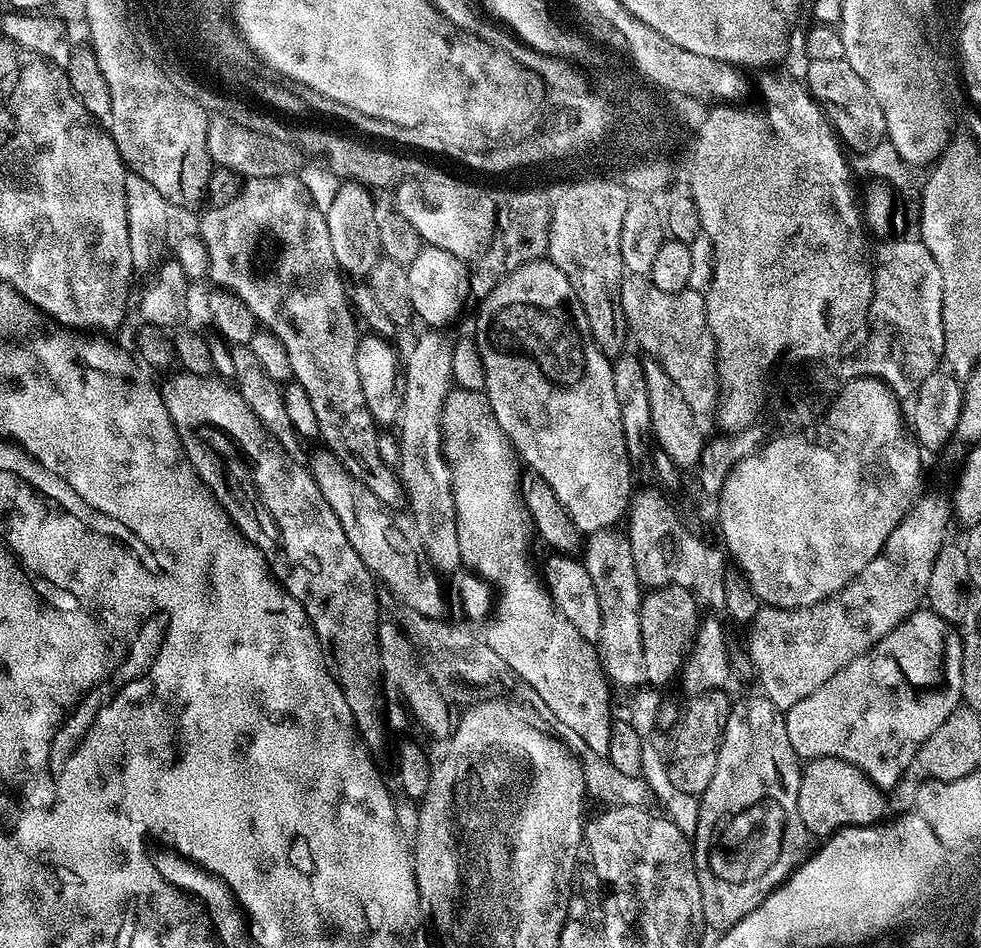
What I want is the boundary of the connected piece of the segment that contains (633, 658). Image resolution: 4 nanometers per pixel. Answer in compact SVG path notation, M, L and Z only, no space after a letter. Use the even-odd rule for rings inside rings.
M611 526L587 533L582 544L582 563L590 574L594 594L598 594L598 610L602 610L602 630L598 641L600 666L613 685L628 686L641 683L644 677L640 630L642 585L634 570L634 554L630 554L628 537L618 529Z

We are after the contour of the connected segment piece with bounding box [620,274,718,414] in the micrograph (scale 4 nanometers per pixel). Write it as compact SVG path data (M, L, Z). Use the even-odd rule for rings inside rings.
M628 274L620 281L620 309L631 339L636 339L637 346L648 352L644 354L660 363L697 414L703 413L704 396L715 397L718 392L716 342L710 334L704 297L705 293L690 287L666 294L666 290L658 290L647 276Z

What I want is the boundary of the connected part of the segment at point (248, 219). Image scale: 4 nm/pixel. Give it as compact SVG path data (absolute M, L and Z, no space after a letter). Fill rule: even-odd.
M296 174L274 178L247 177L240 185L238 198L226 202L226 206L209 209L198 228L202 242L206 242L206 254L210 254L207 279L242 298L254 314L257 325L267 328L278 338L278 342L282 342L282 346L286 346L295 383L304 387L310 406L314 406L314 418L318 418L319 439L323 447L334 453L345 470L362 482L387 509L403 509L406 504L404 487L397 469L382 462L378 454L378 425L366 406L366 398L362 398L356 365L358 320L346 288L344 292L345 277L336 265L334 246L330 246L325 213L314 203Z

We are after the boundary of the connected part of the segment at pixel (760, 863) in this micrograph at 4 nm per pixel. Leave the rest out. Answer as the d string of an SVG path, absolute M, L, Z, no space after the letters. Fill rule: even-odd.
M763 694L748 696L745 700L740 700L731 705L728 709L726 726L724 727L724 737L720 739L720 749L718 750L718 766L714 766L714 778L710 778L710 786L701 792L698 799L700 809L698 810L698 830L694 837L694 855L696 858L696 877L698 886L702 890L702 914L704 923L709 929L720 928L727 930L742 922L746 914L754 911L761 902L768 897L768 893L774 888L779 888L798 865L805 859L806 851L804 847L810 841L808 827L802 822L802 814L798 814L798 786L800 785L800 773L802 771L802 761L797 756L794 746L790 746L790 734L786 734L786 722L784 712L777 709Z

